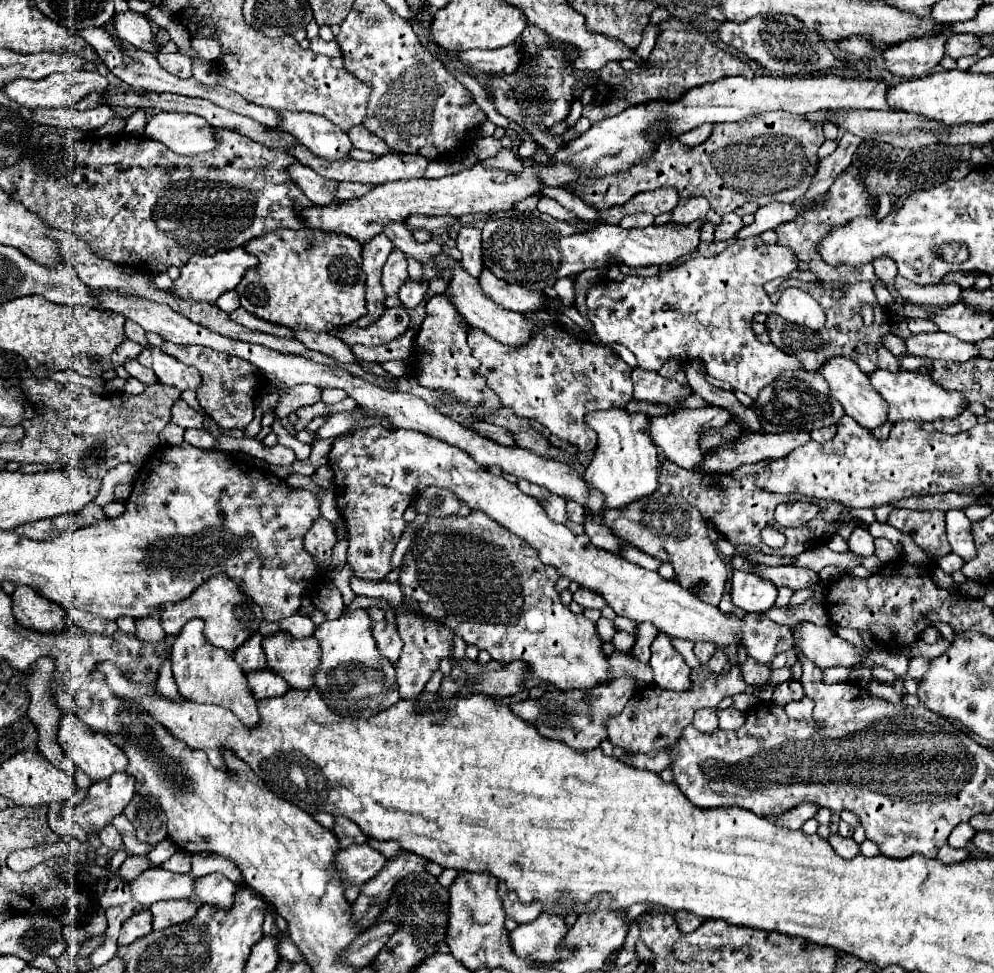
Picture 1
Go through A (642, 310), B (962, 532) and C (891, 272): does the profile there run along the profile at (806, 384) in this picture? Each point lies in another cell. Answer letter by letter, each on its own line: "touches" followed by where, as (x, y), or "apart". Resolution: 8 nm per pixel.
A: touches (776, 378)
B: apart
C: apart

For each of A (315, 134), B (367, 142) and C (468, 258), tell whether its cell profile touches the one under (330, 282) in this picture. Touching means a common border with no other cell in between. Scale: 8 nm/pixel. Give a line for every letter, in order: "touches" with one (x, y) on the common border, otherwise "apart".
A: apart
B: apart
C: apart

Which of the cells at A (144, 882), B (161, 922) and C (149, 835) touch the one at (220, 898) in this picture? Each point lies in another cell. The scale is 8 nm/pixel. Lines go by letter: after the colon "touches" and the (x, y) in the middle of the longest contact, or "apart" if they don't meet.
A: touches (195, 888)
B: touches (194, 902)
C: apart

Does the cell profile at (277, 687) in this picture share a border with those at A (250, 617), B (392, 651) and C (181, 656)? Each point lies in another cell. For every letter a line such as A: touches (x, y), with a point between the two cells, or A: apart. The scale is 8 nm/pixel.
A: apart
B: apart
C: touches (248, 687)

